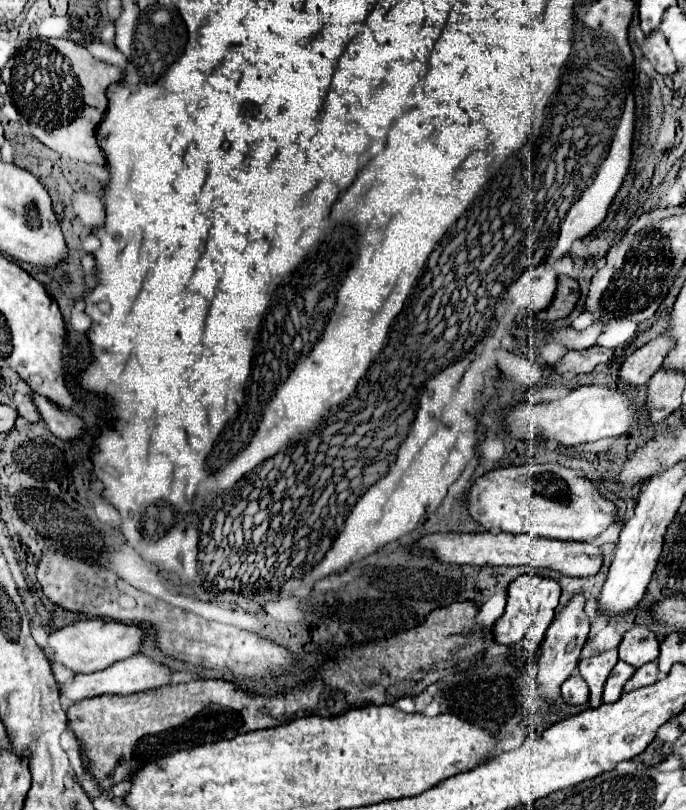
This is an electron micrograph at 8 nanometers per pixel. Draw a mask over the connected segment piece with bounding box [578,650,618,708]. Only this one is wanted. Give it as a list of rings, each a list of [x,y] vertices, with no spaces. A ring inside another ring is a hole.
[[[608,650],[600,656],[580,660],[578,670],[580,670],[580,676],[590,686],[590,706],[592,708],[598,708],[602,704],[602,688],[604,688],[604,682],[610,670],[616,666],[616,662],[618,662],[618,650]]]

